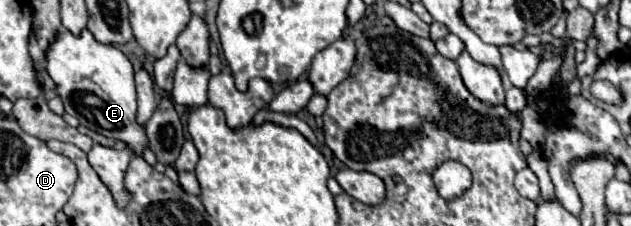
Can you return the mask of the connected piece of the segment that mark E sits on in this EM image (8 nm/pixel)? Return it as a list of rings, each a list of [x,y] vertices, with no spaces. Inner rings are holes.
[[[60,29],[48,47],[46,69],[56,83],[66,113],[76,117],[84,127],[100,135],[120,139],[134,153],[142,155],[142,149],[148,147],[148,141],[144,129],[136,123],[134,71],[132,63],[118,47],[98,43],[88,29],[82,29],[80,35]]]

